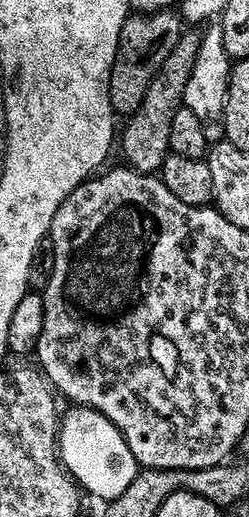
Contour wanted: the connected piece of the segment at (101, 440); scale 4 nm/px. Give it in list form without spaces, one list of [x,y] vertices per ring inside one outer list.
[[[71,405],[68,408],[67,412],[62,412],[57,440],[59,457],[67,474],[86,494],[88,491],[102,501],[121,497],[121,493],[129,489],[133,477],[141,470],[133,453],[129,453],[125,437],[117,425],[113,425],[113,421],[103,415],[102,410],[82,405]]]

